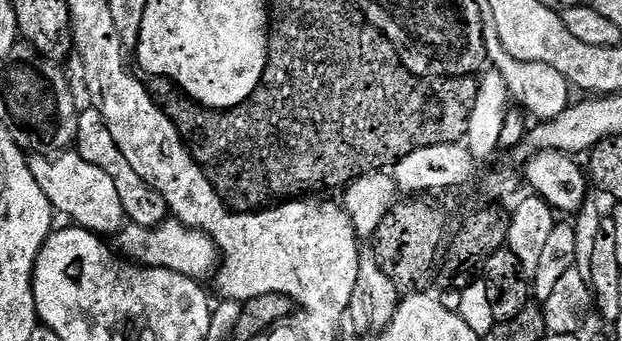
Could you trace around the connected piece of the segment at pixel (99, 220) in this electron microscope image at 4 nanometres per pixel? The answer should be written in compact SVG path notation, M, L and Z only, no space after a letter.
M64 151L55 157L33 154L28 163L37 185L44 191L55 212L70 217L79 228L102 237L112 237L122 231L126 223L123 205L113 179L104 170L88 163L76 151Z

